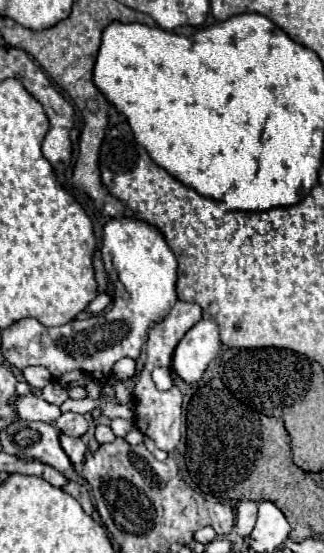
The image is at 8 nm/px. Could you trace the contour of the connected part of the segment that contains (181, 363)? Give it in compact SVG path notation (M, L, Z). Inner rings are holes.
M203 318L179 340L173 352L171 370L189 384L197 382L207 370L209 362L217 356L219 348L221 340L217 322L211 318Z

